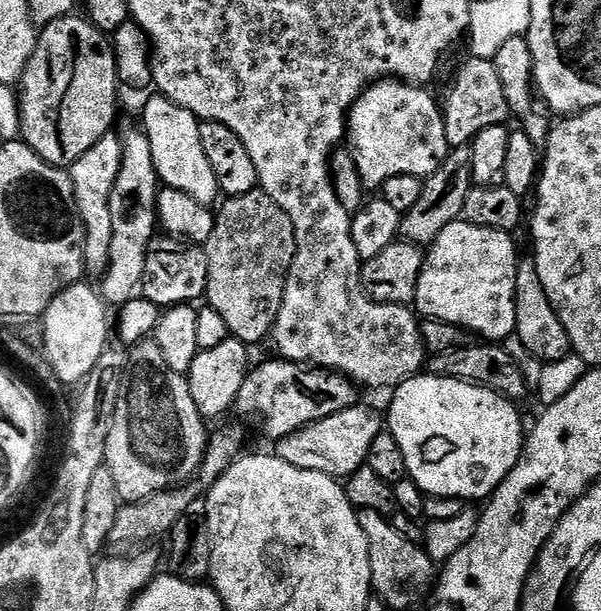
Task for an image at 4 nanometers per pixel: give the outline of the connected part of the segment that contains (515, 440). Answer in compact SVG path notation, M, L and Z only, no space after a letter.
M430 374L409 378L394 389L391 409L385 416L386 427L397 438L405 458L408 477L427 496L448 496L454 500L486 501L501 486L501 482L517 466L525 443L523 420L514 403L499 392L482 388L470 380L454 380Z

